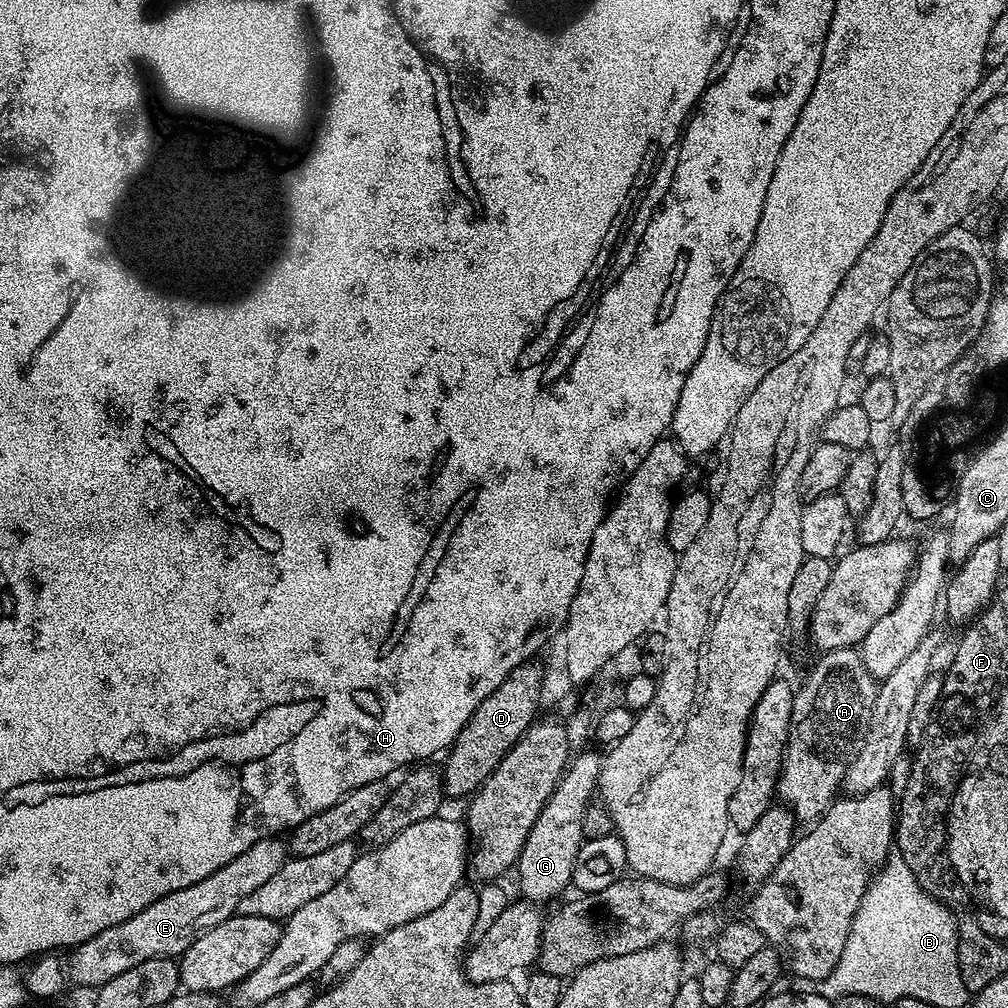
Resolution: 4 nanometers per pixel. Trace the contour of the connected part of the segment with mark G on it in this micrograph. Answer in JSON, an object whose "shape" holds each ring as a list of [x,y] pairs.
{"shape":[[[584,752],[581,756],[573,755],[571,757],[568,767],[564,769],[564,777],[558,782],[550,799],[544,803],[544,809],[538,814],[538,822],[534,822],[520,851],[520,859],[514,865],[514,873],[516,872],[517,878],[520,879],[519,895],[523,899],[537,906],[544,906],[547,900],[562,895],[566,890],[569,891],[574,874],[574,858],[578,858],[578,850],[585,841],[582,834],[582,818],[586,818],[586,810],[589,804],[593,803],[603,765],[601,753]]]}

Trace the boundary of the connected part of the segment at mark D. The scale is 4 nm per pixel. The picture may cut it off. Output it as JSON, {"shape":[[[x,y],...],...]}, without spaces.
{"shape":[[[525,662],[520,664],[503,680],[502,685],[497,690],[487,696],[479,704],[478,710],[467,720],[466,726],[462,728],[456,740],[447,753],[447,760],[442,765],[443,773],[443,791],[447,797],[464,796],[467,797],[475,793],[477,788],[483,784],[485,778],[497,768],[498,762],[506,755],[517,741],[521,734],[535,723],[539,715],[538,708],[541,707],[541,678],[542,668],[534,662]]]}

